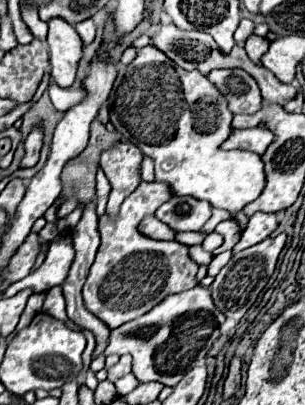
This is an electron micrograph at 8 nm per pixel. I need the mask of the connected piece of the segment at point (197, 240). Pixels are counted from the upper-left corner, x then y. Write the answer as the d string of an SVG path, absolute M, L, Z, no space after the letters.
M183 232L183 234L175 234L175 242L185 244L185 246L193 246L193 244L201 244L205 238L205 234L201 236L201 232Z

